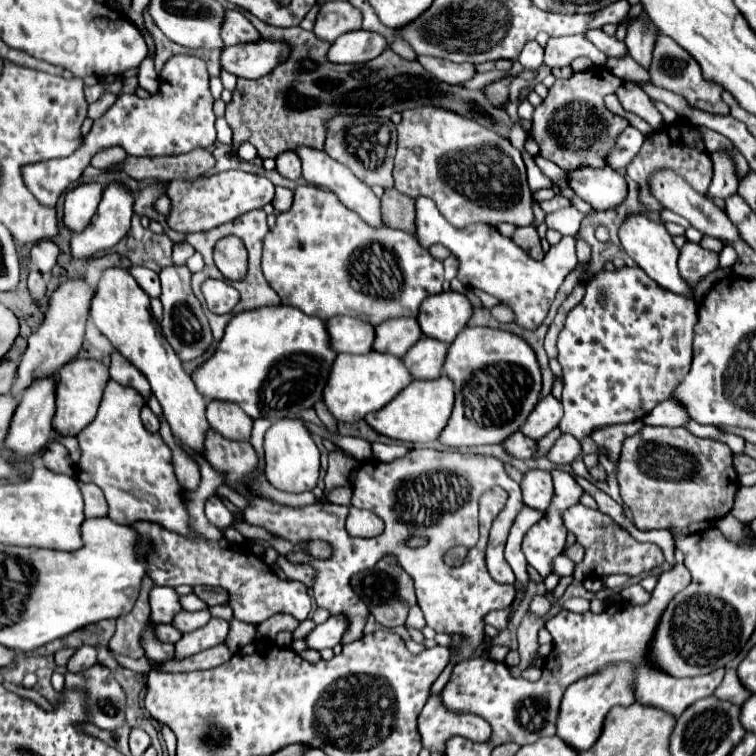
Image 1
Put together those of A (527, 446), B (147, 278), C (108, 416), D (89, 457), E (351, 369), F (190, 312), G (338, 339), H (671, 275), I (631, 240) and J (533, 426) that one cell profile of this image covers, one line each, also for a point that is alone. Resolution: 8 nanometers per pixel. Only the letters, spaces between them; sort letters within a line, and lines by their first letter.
A
B
C D
E
F
G
H I
J

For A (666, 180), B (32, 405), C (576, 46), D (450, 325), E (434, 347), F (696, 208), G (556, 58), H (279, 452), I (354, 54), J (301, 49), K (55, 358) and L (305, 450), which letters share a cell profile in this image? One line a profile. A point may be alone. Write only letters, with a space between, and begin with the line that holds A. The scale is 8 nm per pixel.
A F
B
C G
D
E
H L
I
J
K

